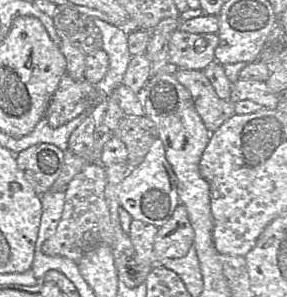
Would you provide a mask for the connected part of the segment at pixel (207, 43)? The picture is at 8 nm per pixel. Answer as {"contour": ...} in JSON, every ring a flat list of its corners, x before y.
{"contour":[[176,29,168,43,168,62,172,69,203,71,215,61,216,33,188,33]]}

